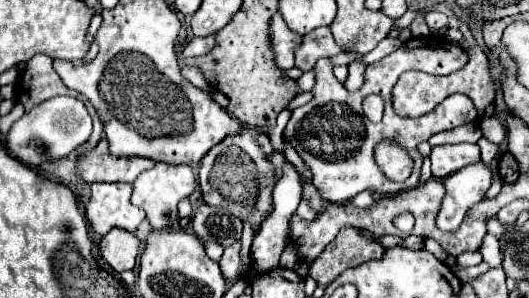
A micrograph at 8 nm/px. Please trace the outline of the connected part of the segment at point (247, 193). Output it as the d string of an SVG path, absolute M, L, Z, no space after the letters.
M245 128L215 144L201 160L201 192L205 204L225 206L227 202L227 210L231 214L251 222L253 228L259 226L271 212L273 204L271 190L275 186L275 180L271 178L271 164L267 162L267 154L271 154L271 150L273 146L269 142L269 136L259 132L257 128Z

